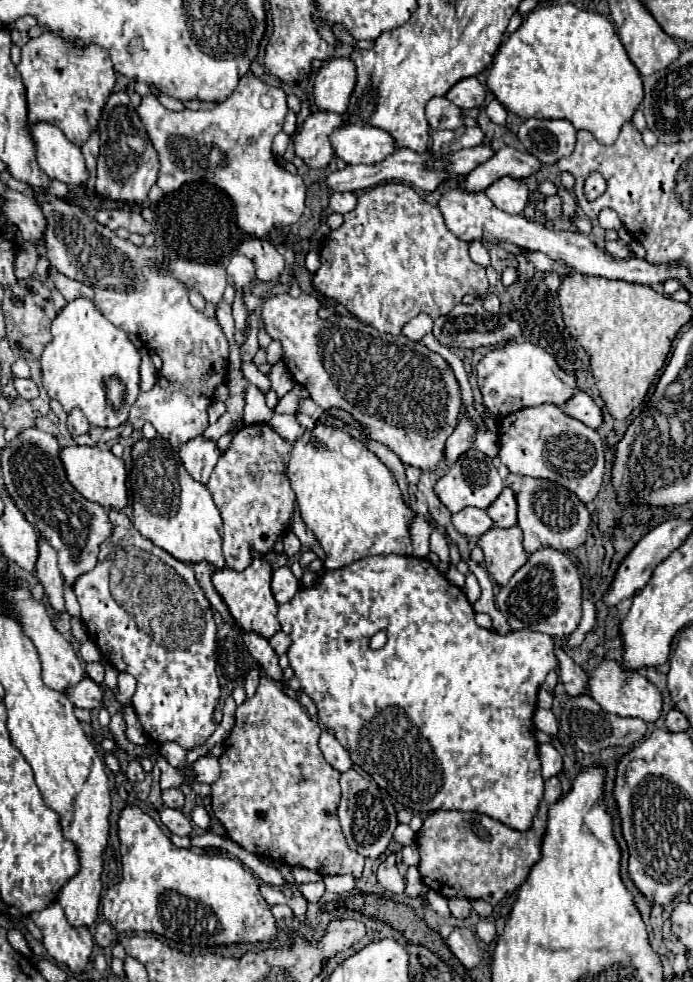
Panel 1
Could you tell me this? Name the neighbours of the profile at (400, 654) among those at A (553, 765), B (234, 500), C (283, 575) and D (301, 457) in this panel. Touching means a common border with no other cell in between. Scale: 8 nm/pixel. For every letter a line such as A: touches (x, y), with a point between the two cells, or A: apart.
A: touches (539, 763)
B: apart
C: touches (291, 599)
D: touches (365, 557)

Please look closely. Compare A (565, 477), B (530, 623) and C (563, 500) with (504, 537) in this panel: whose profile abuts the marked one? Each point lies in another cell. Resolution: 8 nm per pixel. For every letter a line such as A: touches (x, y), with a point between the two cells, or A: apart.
A: apart
B: touches (515, 571)
C: touches (522, 539)

